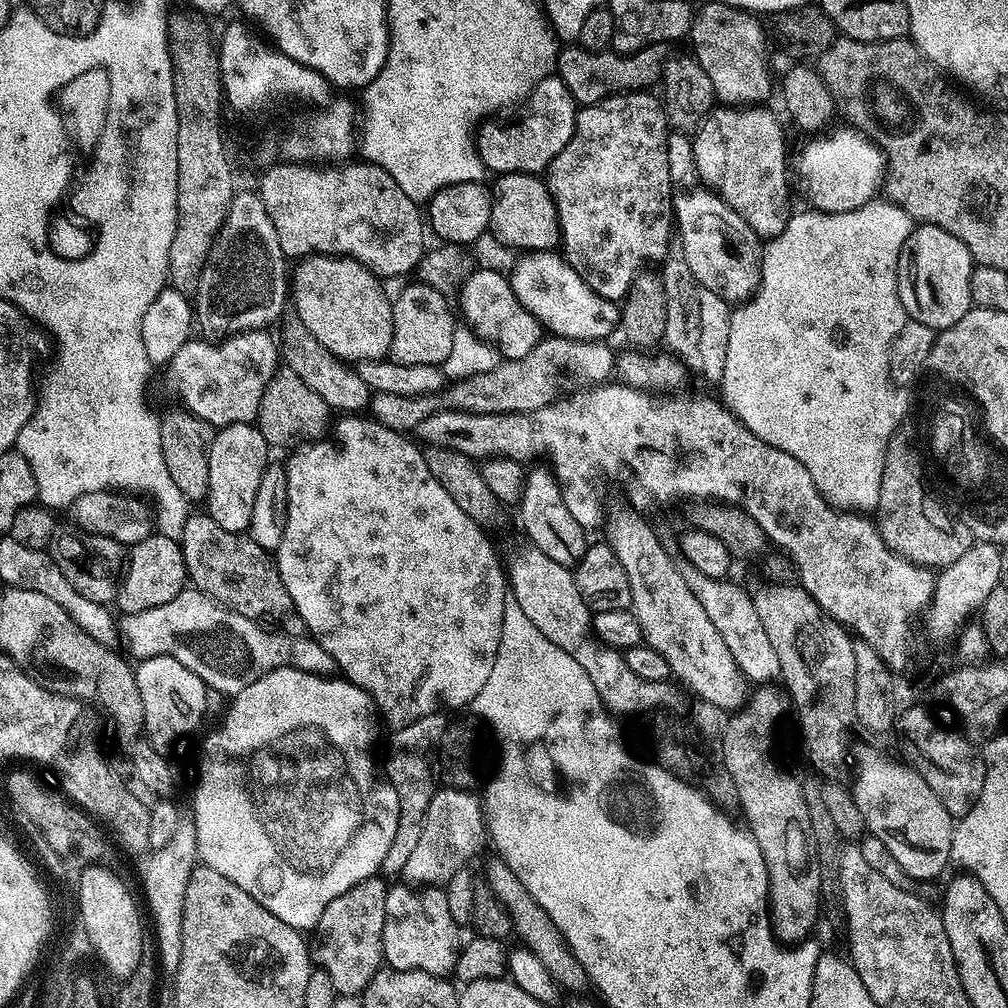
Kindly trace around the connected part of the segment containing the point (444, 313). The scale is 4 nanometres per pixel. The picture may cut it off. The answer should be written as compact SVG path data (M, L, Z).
M423 282L408 284L397 294L396 300L394 296L390 304L392 307L391 359L398 364L443 365L450 353L451 340L456 332L448 303L443 294Z

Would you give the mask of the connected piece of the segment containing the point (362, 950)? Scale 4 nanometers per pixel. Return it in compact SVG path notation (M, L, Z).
M374 875L346 890L346 894L338 894L338 898L334 898L334 902L322 910L322 918L315 926L316 945L311 945L310 956L319 971L329 976L337 997L359 997L370 978L374 978L376 971L384 964L382 934L386 884L383 882L379 875Z

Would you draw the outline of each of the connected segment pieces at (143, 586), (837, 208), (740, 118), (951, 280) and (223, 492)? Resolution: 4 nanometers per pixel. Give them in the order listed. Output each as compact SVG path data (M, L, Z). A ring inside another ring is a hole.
M151 534L144 541L132 545L127 553L120 588L116 591L115 607L120 607L119 611L129 616L142 610L150 610L154 606L162 606L186 587L188 579L188 567L184 561L181 541Z
M843 126L836 132L836 142L828 142L820 136L812 140L800 152L800 161L796 164L796 172L800 175L800 188L809 200L811 207L817 212L849 212L861 208L872 199L872 152L874 146L863 132Z
M716 106L699 123L692 140L696 172L761 238L782 234L788 225L788 180L784 177L784 132L768 106Z
M939 223L915 225L906 242L901 248L897 264L897 288L898 298L904 306L909 319L922 322L924 326L940 331L944 326L942 321L942 308L956 308L966 310L971 307L970 276L972 271L972 259L966 244L954 237L952 231L938 226Z
M255 423L226 425L213 435L212 445L208 447L210 478L206 514L218 522L222 530L244 534L251 529L256 495L265 483L264 467L268 464L268 451L270 445Z

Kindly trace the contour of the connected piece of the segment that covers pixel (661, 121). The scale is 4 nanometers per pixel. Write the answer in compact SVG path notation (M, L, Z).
M628 90L607 96L597 104L583 105L577 111L572 137L546 169L562 248L564 244L563 259L597 295L613 302L627 297L636 276L647 269L647 264L659 265L669 255L668 243L674 240L672 183L664 149L665 114L661 101L648 94L644 90Z

